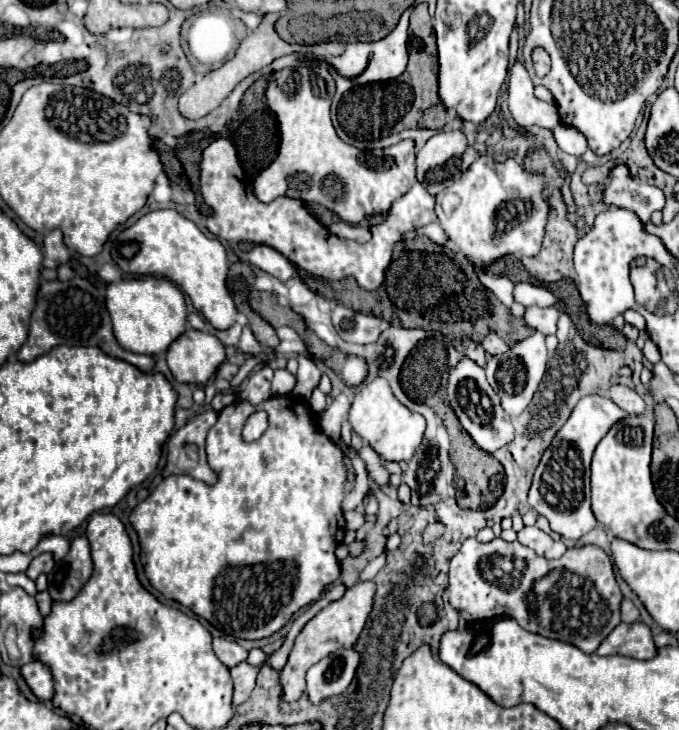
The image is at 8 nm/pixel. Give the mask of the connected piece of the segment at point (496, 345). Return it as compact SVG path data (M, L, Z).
M488 332L484 338L482 338L482 348L488 352L488 354L500 354L500 352L506 352L508 346L504 344L504 340L496 334L496 332Z

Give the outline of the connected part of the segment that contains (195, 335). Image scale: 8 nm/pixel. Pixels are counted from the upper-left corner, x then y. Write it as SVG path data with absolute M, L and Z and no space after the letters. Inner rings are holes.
M188 328L166 352L166 362L178 382L206 384L224 360L224 346L208 332Z

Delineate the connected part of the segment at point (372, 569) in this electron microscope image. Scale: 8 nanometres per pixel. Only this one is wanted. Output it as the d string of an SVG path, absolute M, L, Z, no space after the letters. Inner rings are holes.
M382 552L378 558L374 558L364 570L362 570L362 574L360 574L360 580L372 580L376 574L378 574L378 570L384 566L384 562L386 562L386 554Z

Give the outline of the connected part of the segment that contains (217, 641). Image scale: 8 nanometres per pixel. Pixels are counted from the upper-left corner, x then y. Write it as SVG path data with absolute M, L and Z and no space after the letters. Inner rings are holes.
M225 636L214 637L212 646L218 660L228 668L246 660L246 650L234 639Z

